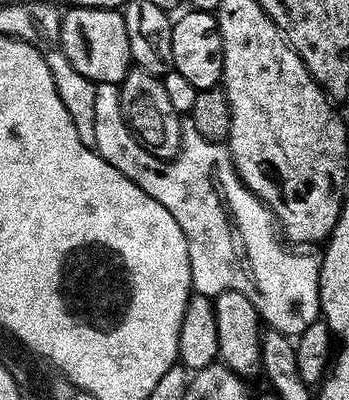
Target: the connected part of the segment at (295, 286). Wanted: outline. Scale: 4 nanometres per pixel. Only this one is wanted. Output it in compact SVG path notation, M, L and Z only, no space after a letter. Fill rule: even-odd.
M97 84L97 85L96 85L96 86L95 86L95 89L96 89L96 90L97 90L97 95L96 95L96 96L94 96L94 98L93 98L93 138L94 138L94 139L95 139L95 147L94 147L94 149L95 149L95 151L96 151L96 152L98 152L98 154L99 154L99 157L100 157L100 158L101 158L101 159L103 159L103 160L104 160L104 161L105 161L105 162L109 162L109 166L113 166L113 167L114 167L114 168L115 168L115 169L117 169L117 170L118 170L118 171L119 171L119 172L120 172L120 173L121 173L121 174L125 174L125 178L129 178L129 179L130 179L130 180L131 180L131 181L132 181L132 182L134 182L134 183L135 183L135 184L136 184L136 185L137 185L137 186L138 186L138 188L140 188L140 189L141 189L141 190L145 190L145 194L149 194L149 198L153 198L153 199L154 199L154 200L156 200L156 201L157 201L157 202L161 202L161 206L165 206L165 210L169 210L169 214L173 214L173 218L177 218L177 226L181 226L181 234L185 234L185 242L186 242L186 243L187 243L187 245L188 245L188 246L189 246L189 270L190 270L190 271L191 271L191 278L192 278L192 281L195 281L195 282L199 282L199 280L223 280L223 282L221 282L221 284L222 284L222 287L223 287L223 288L228 288L228 289L229 289L229 290L237 290L237 291L238 291L238 292L239 292L239 291L241 291L241 290L245 290L245 288L255 288L255 290L256 290L256 293L257 293L257 300L258 300L258 304L257 304L257 307L258 307L258 310L259 310L259 314L260 314L260 317L263 317L263 318L264 318L264 319L265 319L265 320L266 320L266 323L267 323L267 320L268 320L268 322L269 322L269 324L268 324L268 327L269 327L269 328L270 328L270 331L273 331L273 332L280 332L280 333L281 333L281 334L285 334L285 335L286 335L286 336L290 336L290 337L292 337L292 338L298 338L298 337L299 337L299 336L300 336L300 335L301 335L301 334L302 334L302 332L303 332L303 331L305 331L305 330L307 330L307 329L309 329L309 326L310 326L310 324L311 324L311 323L313 323L313 322L314 322L314 321L315 321L315 320L318 320L318 319L320 319L320 316L321 316L321 313L320 313L320 311L319 311L319 265L320 265L320 261L319 261L319 260L318 260L318 259L316 259L316 257L315 257L315 260L314 260L314 258L313 258L313 257L311 257L311 256L306 256L306 254L305 254L305 253L303 253L303 252L290 252L290 250L289 250L289 249L287 249L287 248L286 248L286 246L287 246L287 247L288 247L288 245L287 245L287 244L286 244L286 243L284 243L284 241L283 241L283 240L282 240L282 239L281 239L281 236L280 236L280 233L279 233L279 232L278 232L278 231L277 231L277 221L276 221L276 219L275 219L275 217L274 217L274 216L272 216L272 215L271 215L271 210L270 210L270 208L268 208L268 207L267 207L267 205L266 205L266 204L264 204L264 203L263 203L263 201L262 201L262 200L258 200L258 198L257 198L257 197L256 197L256 196L255 196L255 193L253 193L253 192L251 192L251 191L249 191L249 189L247 189L247 187L246 187L246 186L245 186L245 185L243 185L243 183L242 183L242 182L241 182L241 178L240 178L240 177L239 177L239 176L236 176L236 175L234 175L234 173L235 173L235 167L234 167L234 166L233 166L233 162L232 162L232 161L231 161L231 157L230 157L230 155L229 155L229 153L228 153L228 151L227 151L227 149L226 149L226 147L224 147L224 145L223 145L223 144L222 144L222 143L219 143L219 142L216 142L216 141L214 141L214 140L206 140L206 139L205 139L205 138L201 138L201 134L197 134L197 130L196 130L196 129L195 129L195 127L194 127L194 126L193 126L193 122L192 122L192 121L191 121L191 119L189 119L189 118L183 118L183 119L180 119L180 122L179 122L179 125L180 125L180 126L181 126L181 146L180 146L180 147L179 147L179 154L178 154L178 156L176 156L176 157L175 157L175 159L174 159L174 160L158 160L158 159L157 159L157 158L156 158L156 157L155 157L155 156L154 156L154 154L152 154L152 153L151 153L151 152L149 152L149 151L147 151L147 149L146 149L146 148L144 148L144 147L143 147L143 145L142 145L142 144L140 144L140 143L139 143L139 141L138 141L138 140L136 140L136 139L135 139L135 137L134 137L134 136L132 136L132 135L131 135L131 129L130 129L130 128L128 128L128 127L127 127L127 121L126 121L126 120L124 120L124 118L123 118L123 115L122 115L122 114L121 114L121 110L120 110L120 109L119 109L119 89L118 89L118 87L116 87L116 85L113 85L113 84ZM213 170L219 170L219 173L220 173L220 174L221 174L221 175L223 175L223 176L224 176L224 177L228 177L228 176L231 176L231 175L234 175L234 176L233 176L233 177L232 177L232 184L233 184L233 186L234 186L234 187L235 187L235 188L234 188L234 187L233 187L233 189L232 189L232 192L231 192L231 201L232 201L232 208L230 208L230 209L229 209L229 211L228 211L228 212L227 212L227 213L228 213L228 215L229 215L229 219L230 219L230 221L231 221L231 223L232 223L232 225L233 225L233 228L234 228L234 231L235 231L235 232L236 232L236 233L237 233L237 240L238 240L238 243L239 243L239 244L240 244L240 245L241 245L241 252L242 252L242 250L243 250L243 252L244 252L244 254L245 254L245 255L247 255L247 264L248 264L248 266L249 266L249 267L251 267L251 276L252 276L252 277L251 277L251 276L250 276L250 274L249 274L249 273L247 273L247 272L246 272L246 270L245 270L245 269L243 269L243 264L242 264L242 262L241 262L241 261L239 261L239 257L240 257L240 256L241 256L241 252L240 252L240 249L239 249L239 248L238 248L238 247L236 247L236 248L234 248L234 250L229 250L229 248L227 248L227 250L211 250L211 252L209 252L209 250L203 250L203 248L207 248L207 244L205 244L205 242L207 242L207 240L211 240L211 238L209 238L209 236L207 236L207 234L201 234L201 232L205 232L205 228L203 228L203 226L205 226L205 224L203 224L203 222L205 222L205 220L207 220L207 218L205 218L205 214L199 214L199 212L203 212L203 206L209 206L209 204L203 204L203 202L201 202L201 200L199 200L199 198L197 198L197 190L195 190L195 186L205 186L205 188L207 188L207 184L203 184L203 182L205 182L205 178L207 178L207 176L191 176L191 174L207 174L207 172L213 172Z

